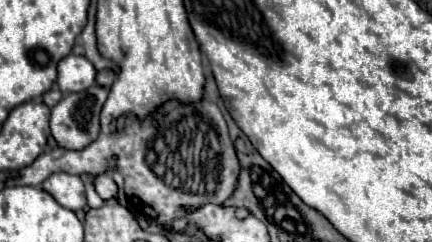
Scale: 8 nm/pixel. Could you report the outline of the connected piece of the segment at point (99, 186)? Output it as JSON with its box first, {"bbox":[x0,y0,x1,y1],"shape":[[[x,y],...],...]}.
{"bbox":[91,174,117,200],"shape":[[[111,174],[91,176],[91,182],[93,182],[97,194],[99,194],[103,200],[109,200],[109,198],[115,198],[115,196],[117,196],[117,186],[115,186]]]}

